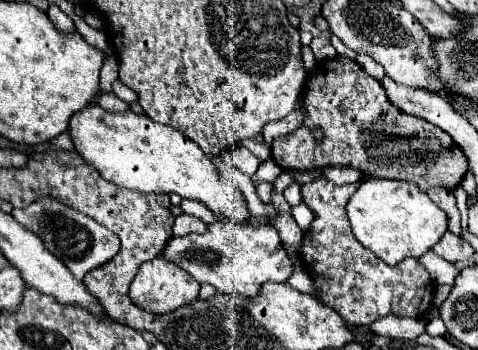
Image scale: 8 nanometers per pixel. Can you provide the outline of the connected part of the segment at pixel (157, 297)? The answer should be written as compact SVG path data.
M155 256L153 260L141 262L129 286L129 296L143 310L153 314L165 314L193 302L199 296L199 282L195 282L195 278L191 278L187 272L179 270L179 266L173 266L171 262L167 262L163 256Z

